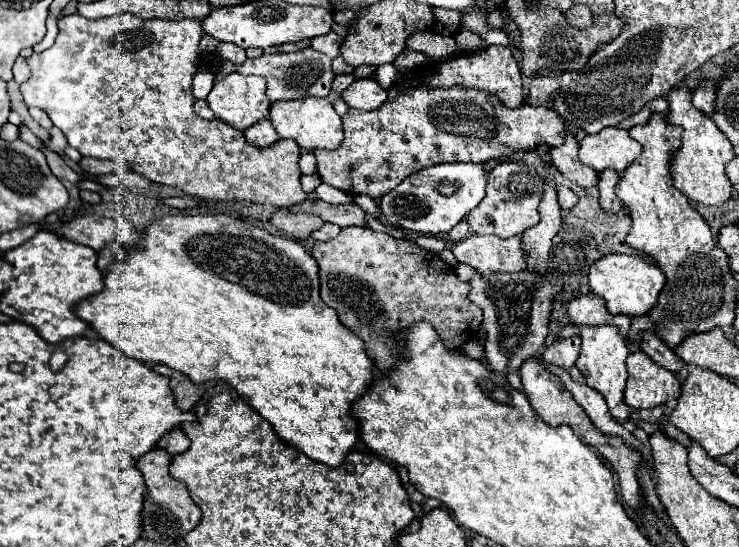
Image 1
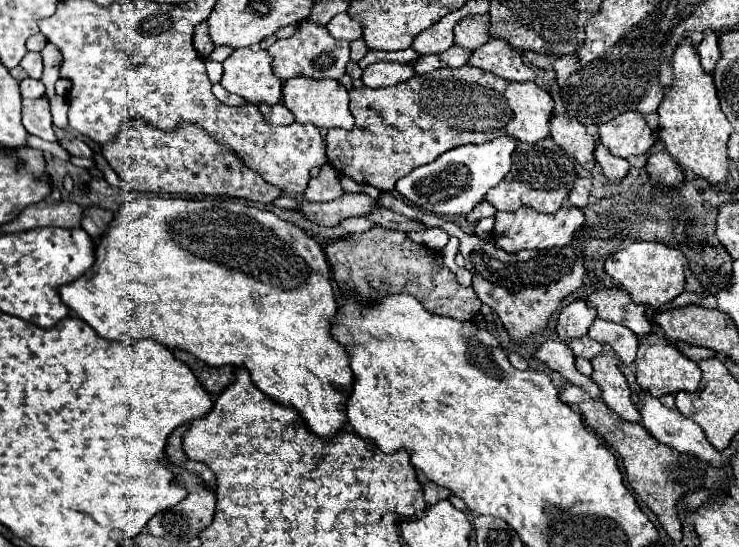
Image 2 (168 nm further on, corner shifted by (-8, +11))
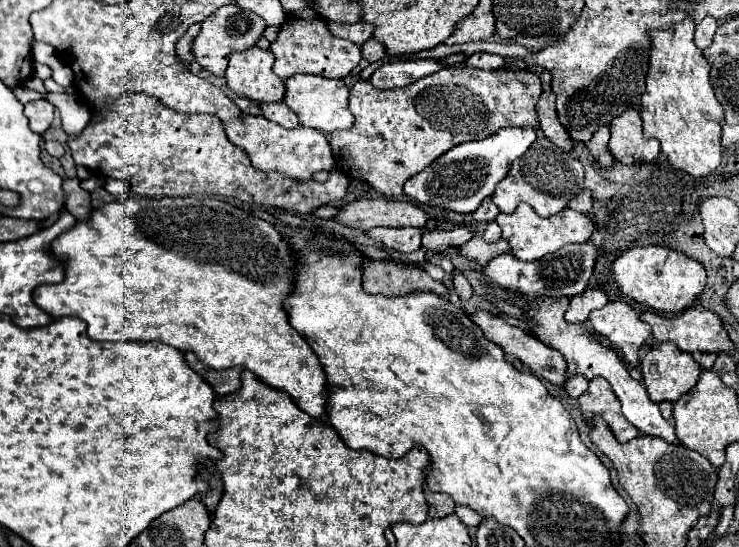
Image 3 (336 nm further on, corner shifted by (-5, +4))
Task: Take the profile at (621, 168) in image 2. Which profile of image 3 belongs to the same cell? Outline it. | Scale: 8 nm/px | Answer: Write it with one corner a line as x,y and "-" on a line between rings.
601,126
601,128
593,134
593,138
591,138
589,142
585,142
589,154
591,154
591,156
595,158
595,162
597,162
601,168
605,168
605,170
613,168
613,164
615,164
613,156
611,156
609,150
607,150
607,140
609,140
609,126

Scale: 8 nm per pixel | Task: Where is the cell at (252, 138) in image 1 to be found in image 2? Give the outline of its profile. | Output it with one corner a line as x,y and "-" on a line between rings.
282,103
276,105
258,105
260,113
272,123
272,125
292,125
294,123
294,115
292,111
288,111

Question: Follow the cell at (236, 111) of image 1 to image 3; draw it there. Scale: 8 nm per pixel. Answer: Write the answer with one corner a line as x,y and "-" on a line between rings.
257,46
233,52
225,72
227,88
253,102
281,102
285,96
285,84
277,74
273,74
273,62
273,52

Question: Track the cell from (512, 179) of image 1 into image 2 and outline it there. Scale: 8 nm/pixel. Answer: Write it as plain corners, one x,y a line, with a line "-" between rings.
546,137
538,143
518,143
512,153
512,171
500,185
492,187
486,193
486,201
492,203
498,211
516,211
524,205
534,207
538,213
556,213
576,181
574,161
564,153
552,137

